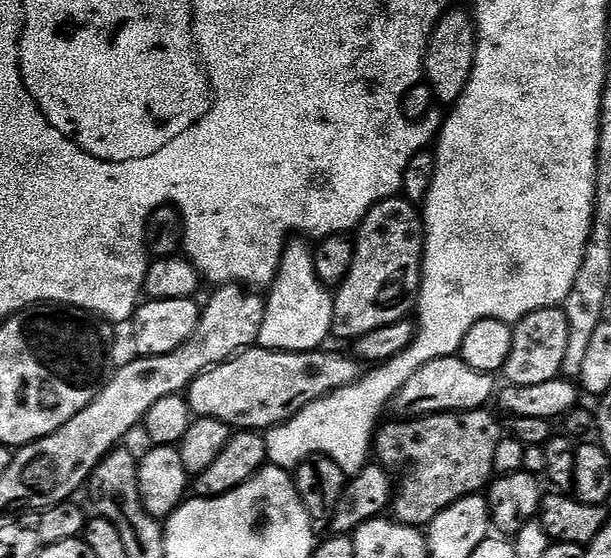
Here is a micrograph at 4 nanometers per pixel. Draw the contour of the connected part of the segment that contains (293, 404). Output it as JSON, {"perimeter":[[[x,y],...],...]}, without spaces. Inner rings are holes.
{"perimeter":[[[250,347],[242,349],[236,357],[211,367],[206,373],[200,373],[189,385],[187,400],[190,410],[197,417],[210,417],[227,423],[237,431],[268,431],[274,425],[289,421],[303,407],[320,397],[326,397],[344,385],[350,385],[363,376],[362,362],[352,356],[341,353],[325,353],[324,348],[312,349],[306,353],[284,353],[274,349]]]}

